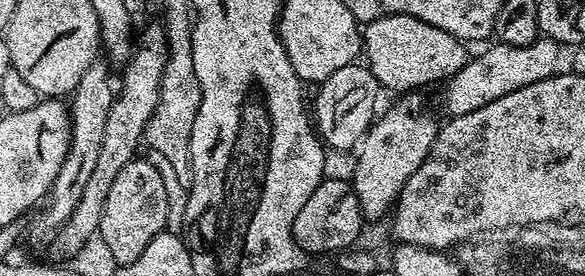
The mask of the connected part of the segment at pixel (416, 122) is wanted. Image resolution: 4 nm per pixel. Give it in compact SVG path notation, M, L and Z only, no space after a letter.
M407 92L387 111L376 117L372 127L357 147L355 158L355 175L350 175L351 187L355 189L357 200L361 204L364 219L379 218L394 207L405 180L421 168L433 140L437 136L440 123L427 111L427 102L422 93Z

